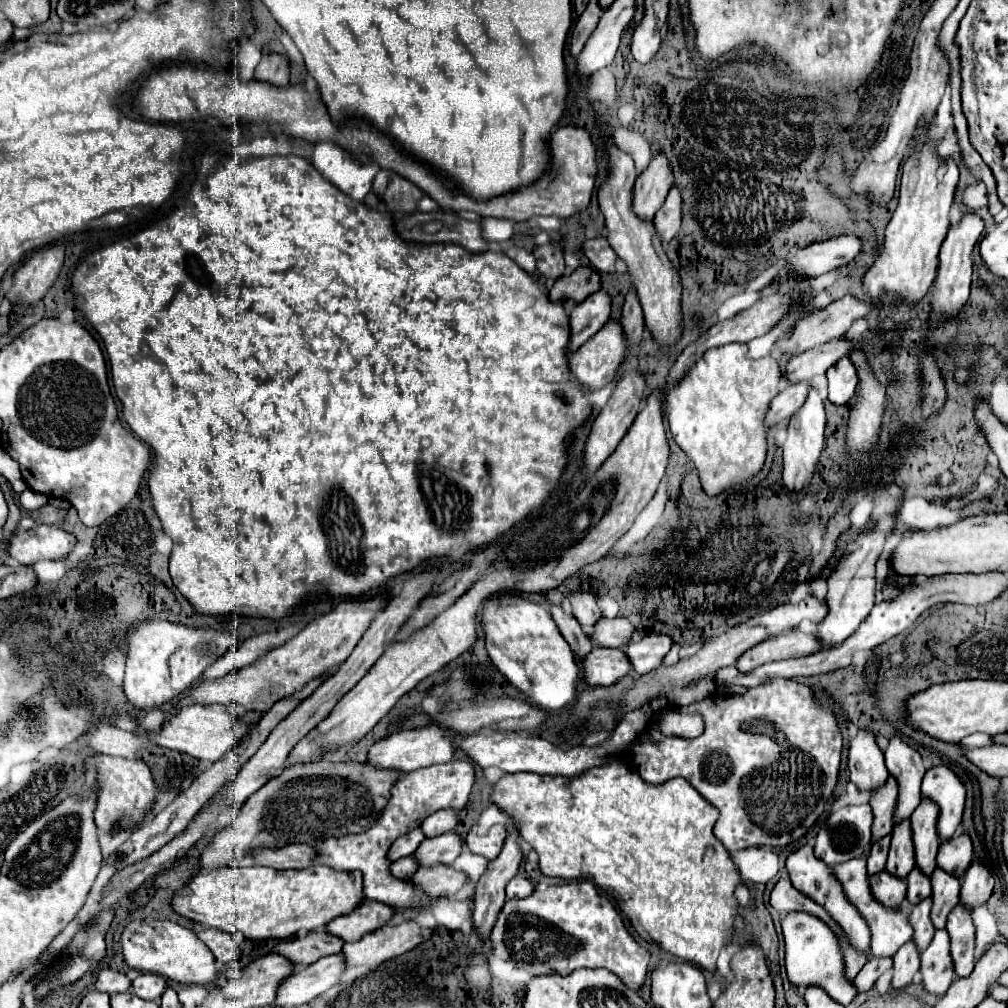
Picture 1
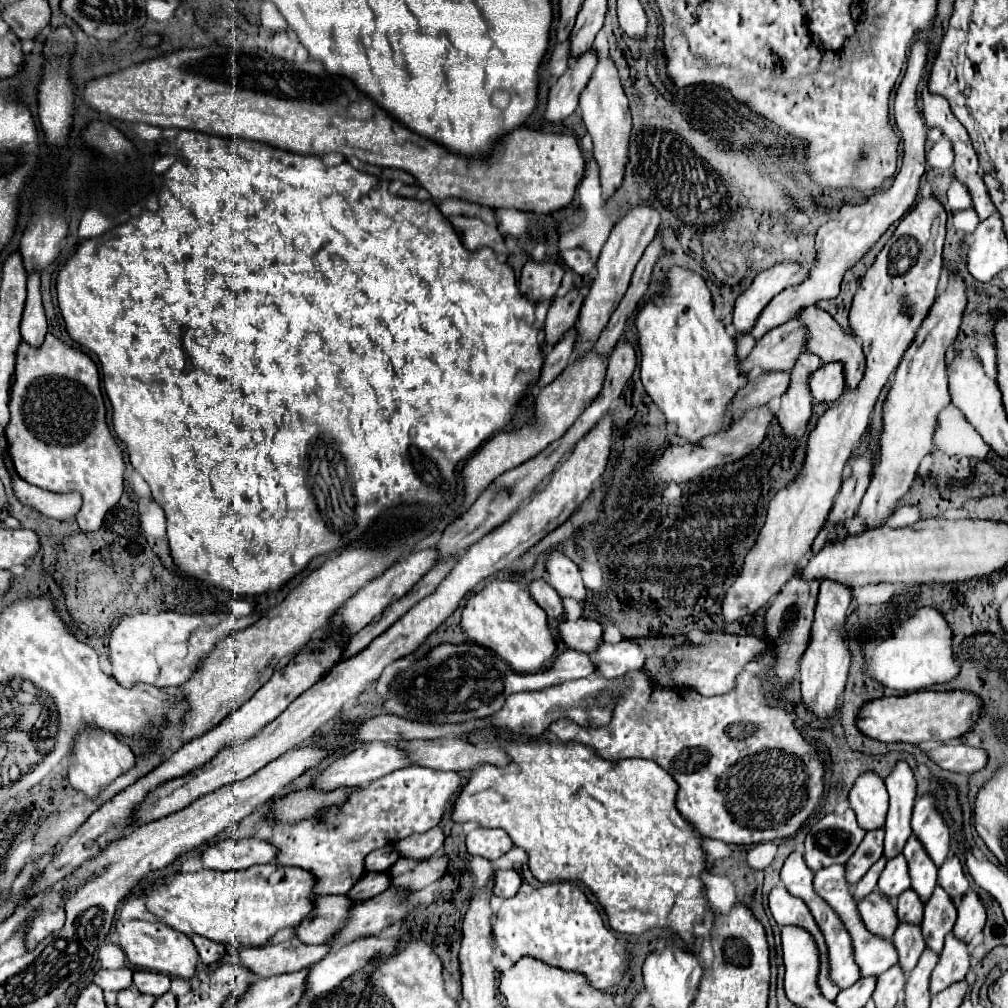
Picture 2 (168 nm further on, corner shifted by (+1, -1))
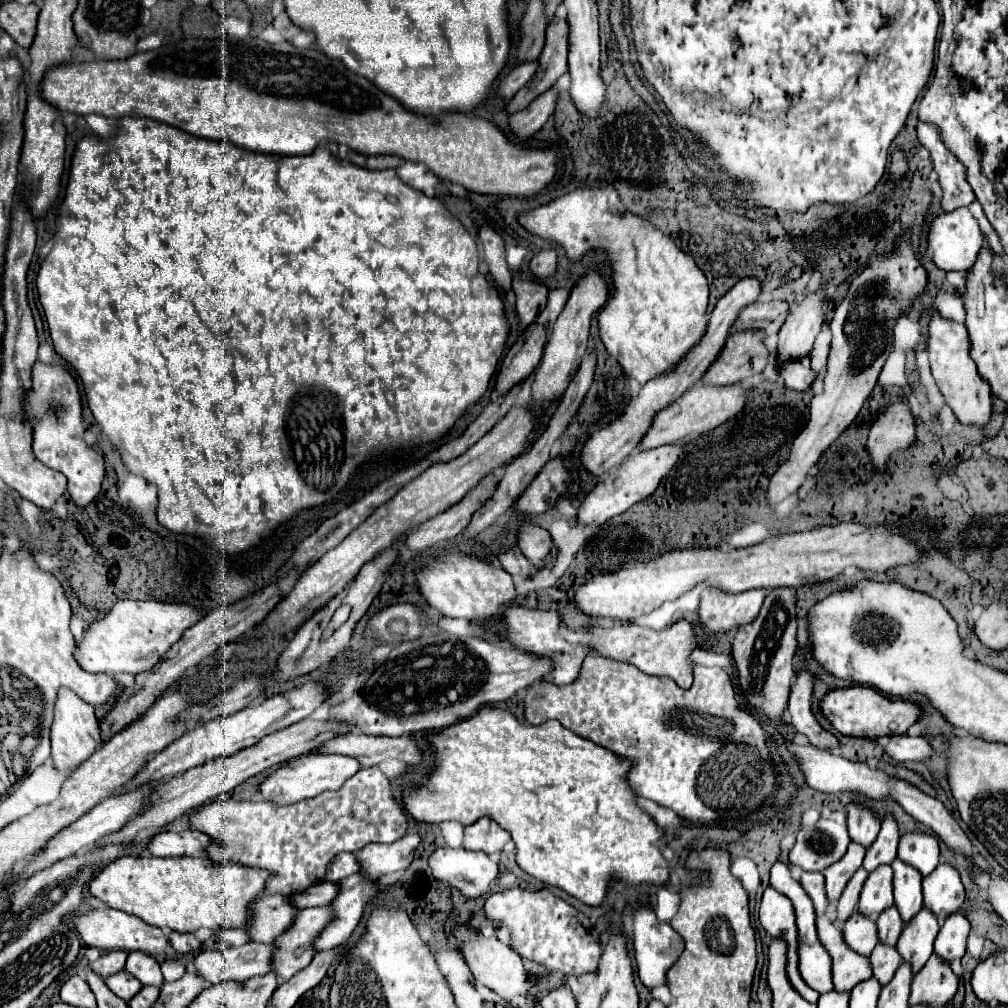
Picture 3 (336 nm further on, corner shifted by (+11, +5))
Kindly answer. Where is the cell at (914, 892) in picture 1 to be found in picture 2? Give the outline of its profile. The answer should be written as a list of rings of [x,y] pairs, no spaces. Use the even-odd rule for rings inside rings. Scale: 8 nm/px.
[[[906,890],[896,900],[896,916],[898,916],[898,922],[920,924],[922,922],[922,912],[924,912],[924,904],[914,894],[914,890]]]

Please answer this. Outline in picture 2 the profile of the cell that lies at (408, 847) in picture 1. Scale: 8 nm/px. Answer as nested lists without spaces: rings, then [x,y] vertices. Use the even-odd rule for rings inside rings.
[[[384,846],[380,850],[370,852],[364,858],[364,870],[366,872],[386,872],[396,860],[398,860],[398,854],[394,854],[392,846]]]

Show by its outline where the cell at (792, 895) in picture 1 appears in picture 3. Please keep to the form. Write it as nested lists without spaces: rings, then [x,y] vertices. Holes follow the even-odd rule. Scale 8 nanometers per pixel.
[[[768,886],[764,890],[762,902],[760,902],[760,924],[764,926],[764,930],[770,936],[784,936],[788,942],[788,978],[792,982],[792,986],[798,990],[798,994],[808,1000],[808,1002],[816,1002],[818,1000],[818,992],[808,988],[808,984],[804,984],[800,970],[798,970],[798,944],[796,944],[796,916],[794,916],[794,908],[792,902],[788,898],[784,898],[784,894],[776,892],[772,886]]]

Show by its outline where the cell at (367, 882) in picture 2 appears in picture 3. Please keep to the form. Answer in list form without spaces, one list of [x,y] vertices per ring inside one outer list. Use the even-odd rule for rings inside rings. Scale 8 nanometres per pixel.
[[[320,882],[304,892],[292,894],[292,902],[296,908],[312,908],[312,906],[326,906],[338,894],[338,882]]]

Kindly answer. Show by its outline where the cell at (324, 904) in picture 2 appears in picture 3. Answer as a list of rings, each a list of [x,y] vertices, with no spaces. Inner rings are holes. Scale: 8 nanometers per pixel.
[[[262,896],[252,904],[252,922],[248,926],[252,940],[272,944],[294,924],[298,912],[290,896]]]

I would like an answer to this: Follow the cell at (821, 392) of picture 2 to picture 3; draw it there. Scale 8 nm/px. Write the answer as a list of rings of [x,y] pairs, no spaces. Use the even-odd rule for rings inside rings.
[[[802,358],[802,360],[792,360],[792,362],[786,362],[780,370],[786,386],[802,392],[802,390],[808,390],[812,386],[812,382],[818,378],[818,372],[812,370],[810,366],[810,358]]]

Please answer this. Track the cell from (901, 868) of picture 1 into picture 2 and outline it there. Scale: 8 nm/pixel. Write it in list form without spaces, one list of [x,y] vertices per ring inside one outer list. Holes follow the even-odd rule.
[[[902,856],[892,858],[886,864],[886,868],[882,870],[876,890],[882,896],[886,896],[888,900],[894,902],[908,888],[910,888],[910,876],[908,876],[908,870],[906,870],[906,860]]]

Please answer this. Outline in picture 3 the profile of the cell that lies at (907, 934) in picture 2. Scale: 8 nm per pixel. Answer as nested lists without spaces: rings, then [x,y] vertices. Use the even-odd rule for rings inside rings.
[[[876,944],[876,948],[870,954],[870,962],[872,962],[874,976],[880,980],[880,984],[888,984],[902,960],[900,960],[900,956],[896,952],[896,946]]]

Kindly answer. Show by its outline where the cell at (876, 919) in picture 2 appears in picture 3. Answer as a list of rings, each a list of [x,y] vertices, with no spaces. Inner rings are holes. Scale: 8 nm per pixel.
[[[856,910],[844,922],[844,940],[852,950],[856,950],[856,952],[860,952],[864,956],[870,956],[870,952],[874,950],[874,946],[878,942],[876,922]]]

